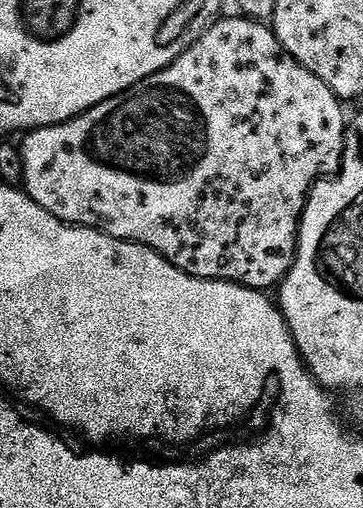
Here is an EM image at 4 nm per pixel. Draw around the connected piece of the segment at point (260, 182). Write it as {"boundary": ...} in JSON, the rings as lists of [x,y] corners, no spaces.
{"boundary":[[[221,16],[209,25],[204,32],[181,57],[174,59],[162,71],[139,81],[125,93],[106,99],[92,109],[61,125],[51,125],[45,129],[31,130],[23,138],[24,145],[19,146],[20,158],[24,164],[23,188],[30,199],[38,203],[50,215],[54,215],[66,225],[78,225],[82,229],[96,229],[119,241],[133,241],[136,245],[145,245],[168,260],[191,277],[207,281],[232,281],[235,285],[246,285],[250,289],[268,291],[279,286],[290,267],[296,262],[296,239],[300,234],[300,217],[304,213],[304,204],[313,184],[321,180],[322,175],[332,175],[339,170],[344,160],[344,135],[346,117],[339,97],[318,79],[302,63],[298,63],[282,47],[282,43],[267,24],[253,21],[250,17]]]}

